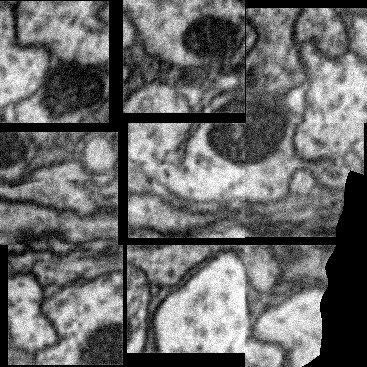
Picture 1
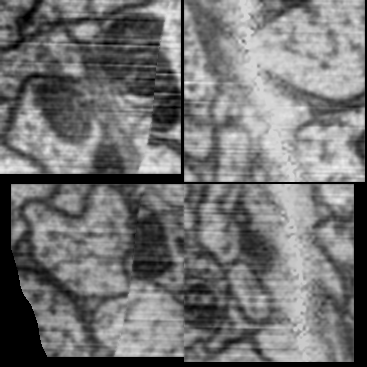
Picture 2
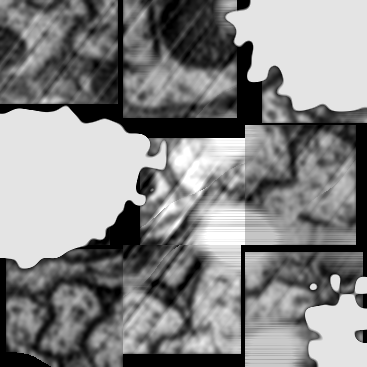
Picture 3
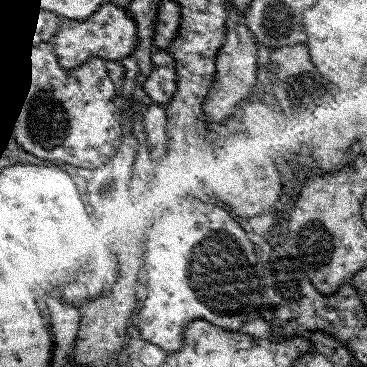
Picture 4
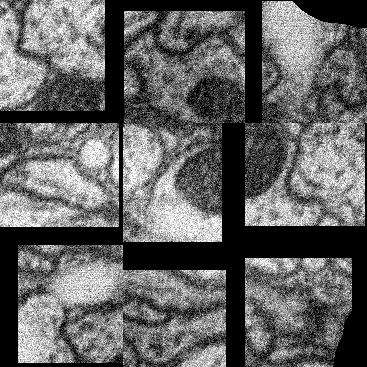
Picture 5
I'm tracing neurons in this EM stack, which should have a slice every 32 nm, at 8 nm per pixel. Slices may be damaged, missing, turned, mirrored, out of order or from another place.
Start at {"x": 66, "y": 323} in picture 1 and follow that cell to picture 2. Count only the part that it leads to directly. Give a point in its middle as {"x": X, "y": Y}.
{"x": 355, "y": 152}

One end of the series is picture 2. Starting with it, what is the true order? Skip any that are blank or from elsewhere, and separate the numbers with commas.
2, 3, 1, 5, 4

